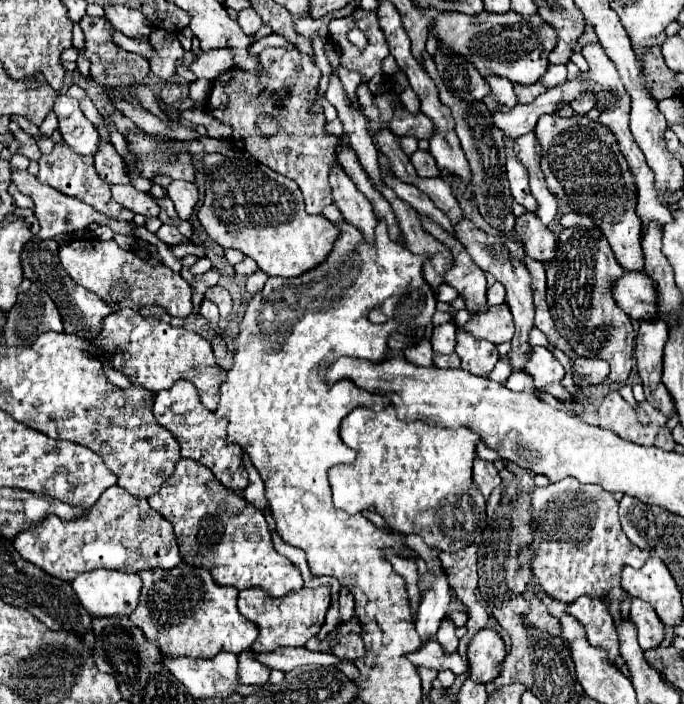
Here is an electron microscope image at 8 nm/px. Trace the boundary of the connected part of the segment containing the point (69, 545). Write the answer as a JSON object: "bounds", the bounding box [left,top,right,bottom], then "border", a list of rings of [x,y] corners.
{"bounds":[14,486,182,582],"border":[[[120,486],[108,488],[84,518],[66,522],[48,516],[42,524],[20,532],[14,538],[14,548],[22,558],[42,568],[46,574],[66,582],[72,582],[78,574],[94,568],[138,572],[174,568],[182,562],[170,522],[152,510],[146,498],[134,498]]]}

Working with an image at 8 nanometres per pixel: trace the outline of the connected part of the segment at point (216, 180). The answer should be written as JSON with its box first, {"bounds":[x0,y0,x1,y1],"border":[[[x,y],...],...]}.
{"bounds":[196,154,338,278],"border":[[[202,154],[196,166],[204,172],[206,184],[198,220],[222,248],[238,248],[244,256],[256,260],[258,268],[268,276],[286,278],[300,276],[328,256],[338,238],[338,228],[322,214],[306,214],[294,180],[242,156]]]}

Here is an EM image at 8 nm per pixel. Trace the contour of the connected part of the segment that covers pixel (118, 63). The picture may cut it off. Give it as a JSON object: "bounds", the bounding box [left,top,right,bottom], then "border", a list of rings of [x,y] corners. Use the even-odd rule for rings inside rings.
{"bounds":[80,16,150,104],"border":[[[84,16],[80,20],[80,28],[82,28],[84,36],[86,36],[86,46],[84,46],[84,54],[82,56],[90,62],[90,78],[108,96],[108,100],[126,100],[126,102],[138,104],[136,88],[144,82],[144,78],[150,72],[148,60],[144,56],[126,52],[124,48],[116,46],[112,42],[112,26],[110,26],[108,20]]]}

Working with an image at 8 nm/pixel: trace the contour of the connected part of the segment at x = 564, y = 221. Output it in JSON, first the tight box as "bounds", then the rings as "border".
{"bounds":[560,212,592,228],"border":[[[570,212],[568,214],[565,214],[563,216],[560,216],[560,223],[565,228],[568,227],[575,227],[575,226],[592,226],[592,222],[588,220],[588,218],[582,218],[581,215]]]}

